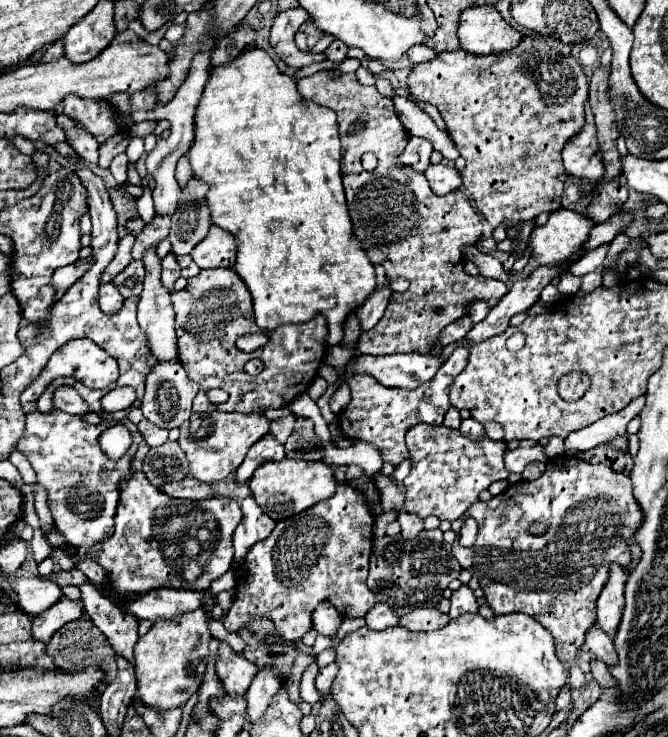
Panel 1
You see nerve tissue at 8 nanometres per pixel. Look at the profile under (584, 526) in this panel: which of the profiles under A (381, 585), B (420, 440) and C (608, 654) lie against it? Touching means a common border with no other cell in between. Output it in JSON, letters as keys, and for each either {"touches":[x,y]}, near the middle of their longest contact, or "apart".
{"A":{"touches":[455,558]},"B":{"touches":[470,507]},"C":{"touches":[585,635]}}

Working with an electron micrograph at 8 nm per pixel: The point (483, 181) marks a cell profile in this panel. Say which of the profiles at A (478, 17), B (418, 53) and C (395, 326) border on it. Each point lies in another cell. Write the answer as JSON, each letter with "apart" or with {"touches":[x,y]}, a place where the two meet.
{"A":{"touches":[492,53]},"B":{"touches":[426,61]},"C":{"touches":[475,207]}}

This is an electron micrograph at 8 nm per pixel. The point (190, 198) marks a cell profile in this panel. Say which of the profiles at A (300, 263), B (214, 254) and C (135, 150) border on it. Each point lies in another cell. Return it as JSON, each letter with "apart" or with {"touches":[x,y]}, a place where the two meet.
{"A":{"touches":[206,195]},"B":{"touches":[201,240]},"C":"apart"}

